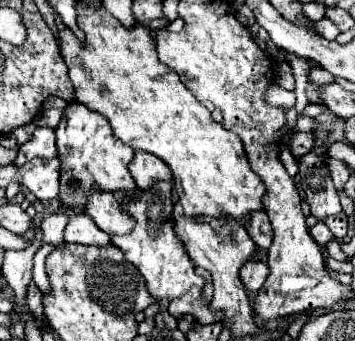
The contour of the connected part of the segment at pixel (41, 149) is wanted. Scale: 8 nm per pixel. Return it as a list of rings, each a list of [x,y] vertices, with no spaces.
[[[36,128],[34,134],[26,144],[20,146],[20,154],[16,158],[18,166],[22,162],[28,162],[32,158],[54,158],[56,156],[56,144],[54,144],[54,128]]]

